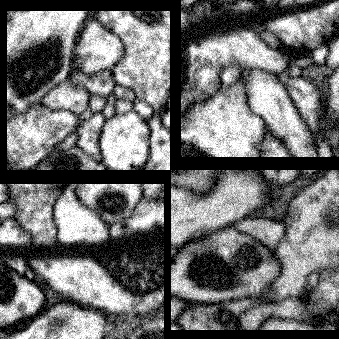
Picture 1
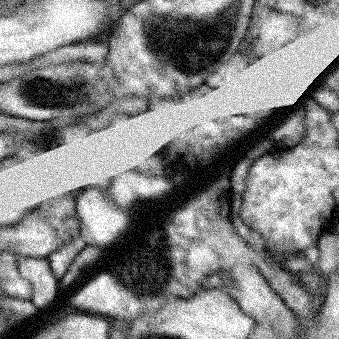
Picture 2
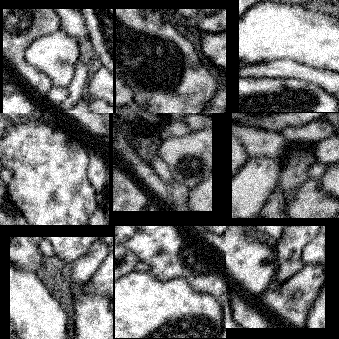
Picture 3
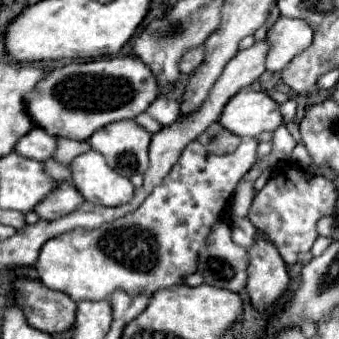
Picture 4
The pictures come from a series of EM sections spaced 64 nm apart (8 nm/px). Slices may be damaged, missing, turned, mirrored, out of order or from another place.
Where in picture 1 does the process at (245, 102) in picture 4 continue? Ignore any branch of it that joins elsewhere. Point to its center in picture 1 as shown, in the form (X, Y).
(125, 142)

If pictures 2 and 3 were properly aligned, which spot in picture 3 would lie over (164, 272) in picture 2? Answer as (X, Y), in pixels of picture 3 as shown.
(183, 257)

